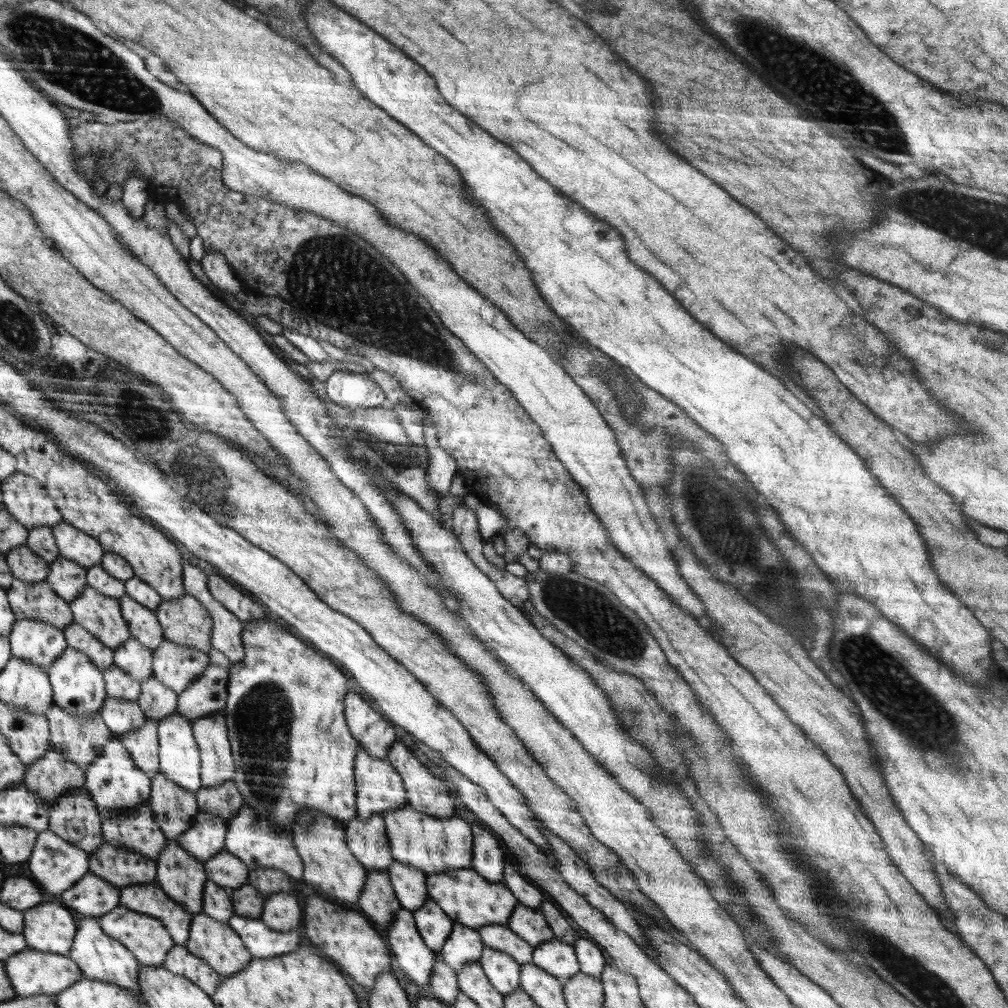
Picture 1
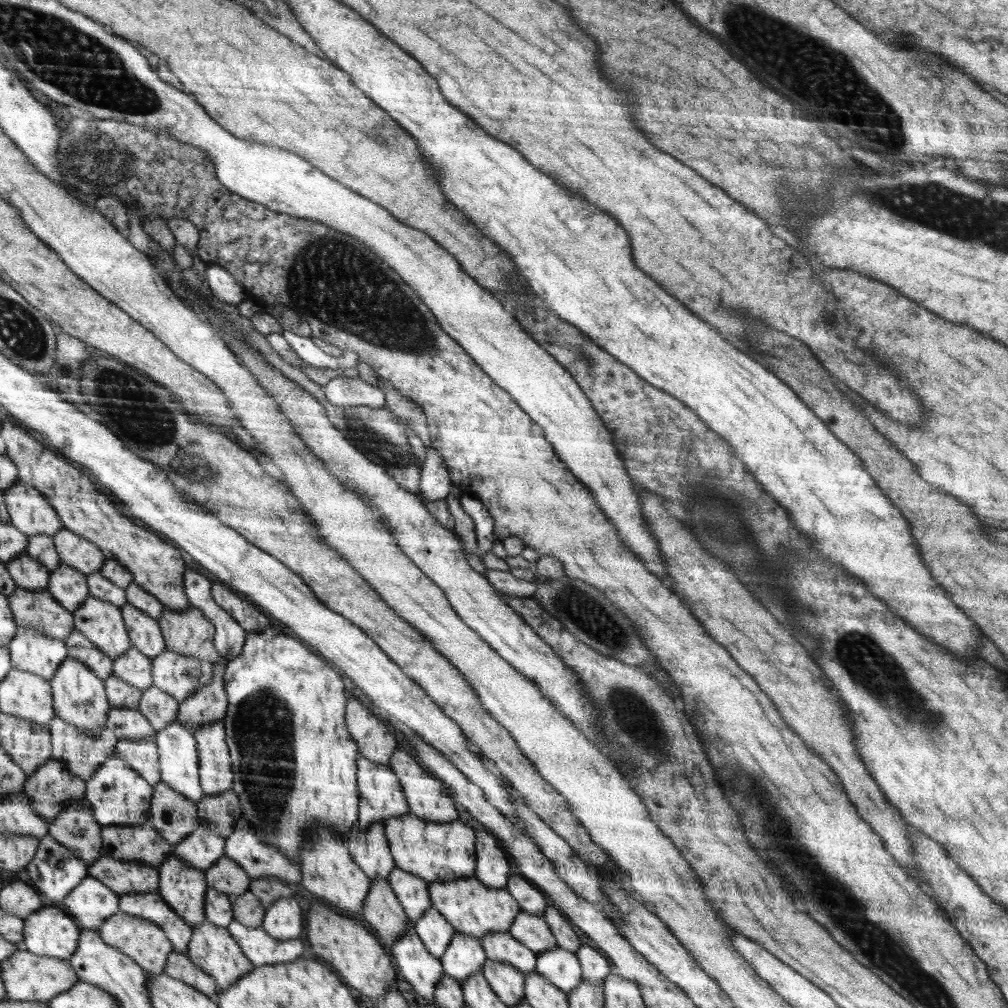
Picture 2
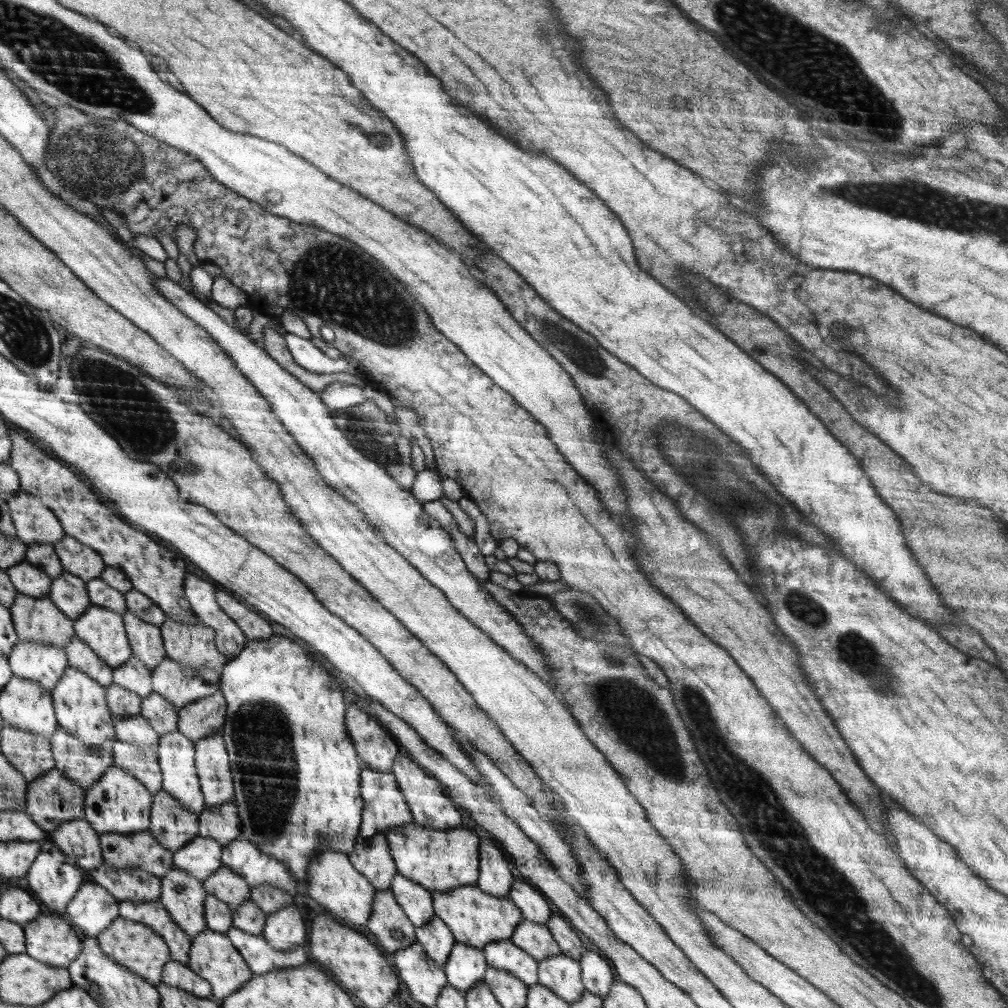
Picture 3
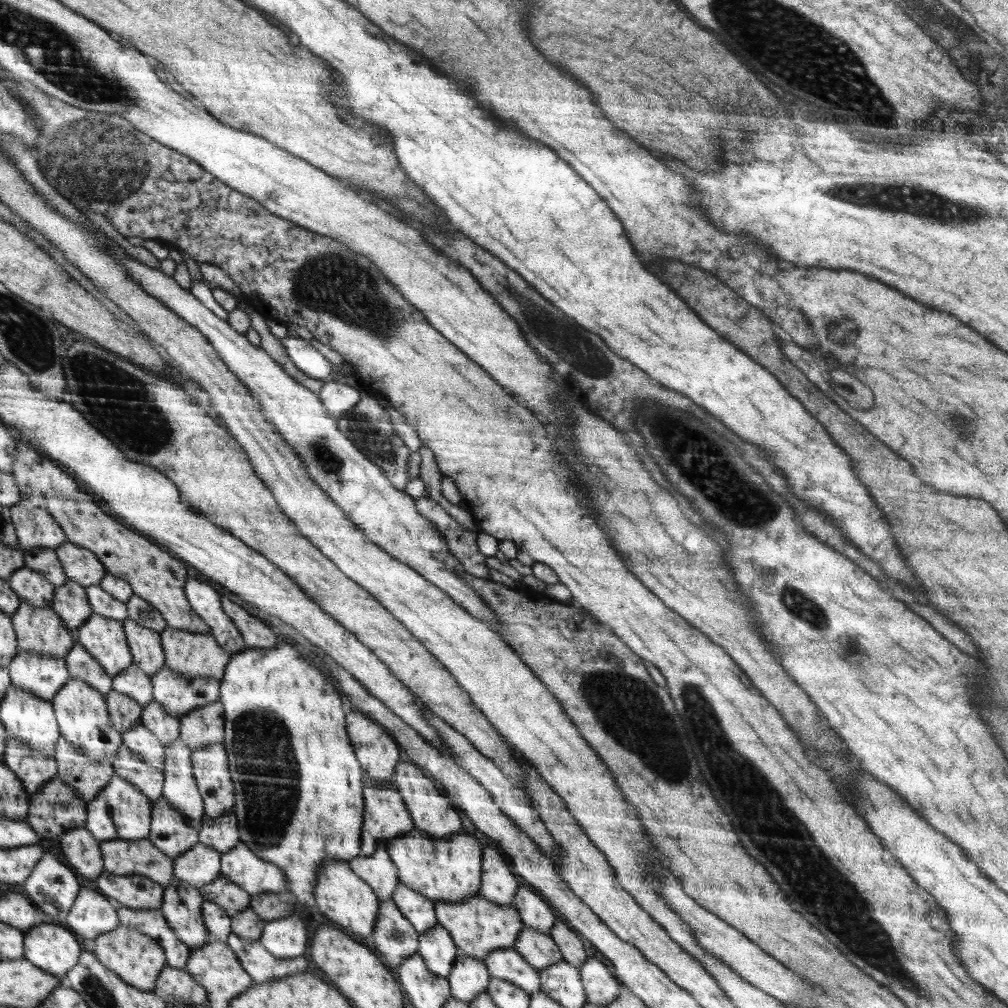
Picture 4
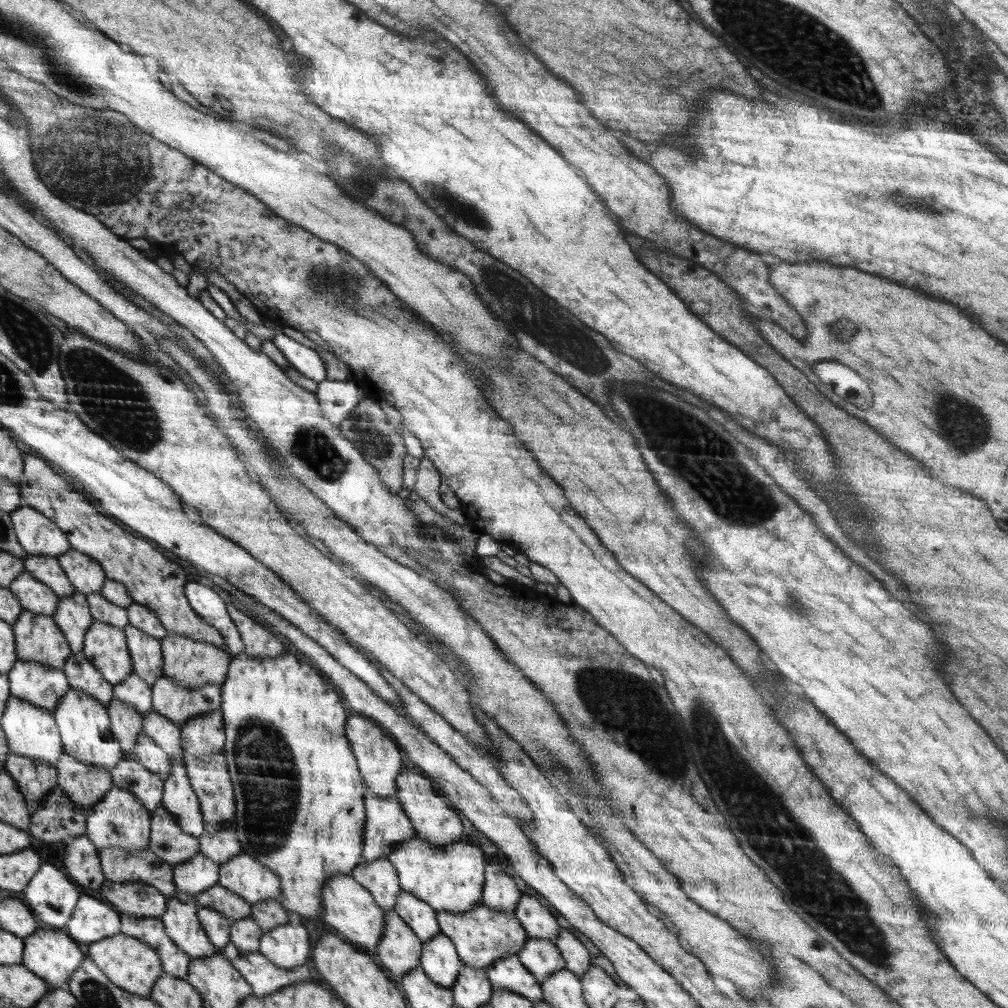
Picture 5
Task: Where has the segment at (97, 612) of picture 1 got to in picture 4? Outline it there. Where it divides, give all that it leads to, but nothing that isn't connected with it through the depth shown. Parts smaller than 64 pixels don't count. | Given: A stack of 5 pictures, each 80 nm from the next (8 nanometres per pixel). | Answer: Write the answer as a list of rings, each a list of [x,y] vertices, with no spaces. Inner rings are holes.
[[[93,612],[77,635],[92,658],[111,677],[122,674],[134,663],[122,621]]]

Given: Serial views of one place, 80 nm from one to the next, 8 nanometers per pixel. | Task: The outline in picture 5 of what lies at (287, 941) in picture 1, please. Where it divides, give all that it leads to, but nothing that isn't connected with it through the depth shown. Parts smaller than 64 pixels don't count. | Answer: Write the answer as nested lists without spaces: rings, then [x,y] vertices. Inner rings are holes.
[[[232,941],[222,951],[251,984],[252,996],[256,996],[256,998],[264,998],[264,996],[276,992],[278,988],[284,988],[284,986],[290,986],[290,984],[296,984],[296,982],[310,978],[306,964],[293,969],[283,969],[259,950],[241,953]]]

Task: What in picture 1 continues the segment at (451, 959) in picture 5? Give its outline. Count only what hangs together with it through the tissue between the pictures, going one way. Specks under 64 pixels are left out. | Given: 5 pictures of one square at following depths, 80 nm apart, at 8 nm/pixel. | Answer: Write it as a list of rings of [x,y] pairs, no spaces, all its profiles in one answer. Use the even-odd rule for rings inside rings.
[[[430,896],[413,912],[415,925],[428,948],[438,952],[453,931],[453,920]]]

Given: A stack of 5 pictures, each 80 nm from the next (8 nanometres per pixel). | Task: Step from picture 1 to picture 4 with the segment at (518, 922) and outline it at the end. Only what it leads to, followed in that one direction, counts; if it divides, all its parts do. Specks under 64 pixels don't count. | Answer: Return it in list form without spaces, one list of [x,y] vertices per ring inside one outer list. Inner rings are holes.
[[[528,926],[519,932],[515,949],[539,971],[563,960],[562,950],[553,937]]]

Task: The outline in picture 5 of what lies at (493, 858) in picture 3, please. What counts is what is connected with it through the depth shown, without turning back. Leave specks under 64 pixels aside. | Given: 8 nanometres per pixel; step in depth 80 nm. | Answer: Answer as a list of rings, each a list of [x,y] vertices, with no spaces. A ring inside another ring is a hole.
[[[490,859],[487,864],[487,882],[483,884],[484,905],[498,912],[513,913],[521,895],[513,877]]]

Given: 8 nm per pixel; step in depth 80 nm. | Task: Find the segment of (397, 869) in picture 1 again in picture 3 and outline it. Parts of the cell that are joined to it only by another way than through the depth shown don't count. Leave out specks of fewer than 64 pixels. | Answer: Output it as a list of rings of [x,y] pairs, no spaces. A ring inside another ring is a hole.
[[[396,873],[390,889],[416,930],[435,915],[434,898],[424,885]]]

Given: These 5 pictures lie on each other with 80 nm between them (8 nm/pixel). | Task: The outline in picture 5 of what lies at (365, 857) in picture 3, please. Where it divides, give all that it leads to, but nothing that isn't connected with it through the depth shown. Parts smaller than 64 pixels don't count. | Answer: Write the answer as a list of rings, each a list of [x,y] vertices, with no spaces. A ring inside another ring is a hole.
[[[381,856],[372,862],[362,861],[350,875],[372,892],[384,911],[388,912],[395,907],[402,890],[396,869],[388,857]]]

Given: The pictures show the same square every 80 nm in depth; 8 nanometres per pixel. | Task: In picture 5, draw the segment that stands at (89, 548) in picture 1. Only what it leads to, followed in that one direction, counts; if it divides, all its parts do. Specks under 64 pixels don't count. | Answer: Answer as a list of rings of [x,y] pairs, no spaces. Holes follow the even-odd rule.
[[[71,549],[57,559],[75,586],[75,592],[88,596],[103,591],[107,583],[106,570],[94,558]]]

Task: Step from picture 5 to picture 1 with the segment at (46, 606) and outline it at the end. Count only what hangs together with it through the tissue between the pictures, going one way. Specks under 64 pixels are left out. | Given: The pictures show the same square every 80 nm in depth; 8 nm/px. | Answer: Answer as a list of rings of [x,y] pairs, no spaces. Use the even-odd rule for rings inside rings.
[[[26,545],[8,552],[7,565],[16,580],[26,584],[36,584],[47,580],[51,567]]]

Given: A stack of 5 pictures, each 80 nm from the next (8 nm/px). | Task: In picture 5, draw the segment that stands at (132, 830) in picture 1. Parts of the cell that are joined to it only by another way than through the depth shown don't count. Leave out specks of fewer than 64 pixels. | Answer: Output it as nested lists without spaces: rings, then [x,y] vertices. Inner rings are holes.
[[[104,847],[99,849],[99,856],[107,881],[140,881],[151,884],[167,898],[175,893],[177,886],[174,881],[174,868],[160,860],[150,848],[127,851],[123,848]]]

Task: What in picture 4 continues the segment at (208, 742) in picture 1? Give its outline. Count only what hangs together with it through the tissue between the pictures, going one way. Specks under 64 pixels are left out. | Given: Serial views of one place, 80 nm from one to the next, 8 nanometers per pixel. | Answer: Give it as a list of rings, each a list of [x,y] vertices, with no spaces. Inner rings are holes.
[[[223,743],[191,751],[195,780],[202,793],[206,816],[227,814],[234,806],[234,787]]]

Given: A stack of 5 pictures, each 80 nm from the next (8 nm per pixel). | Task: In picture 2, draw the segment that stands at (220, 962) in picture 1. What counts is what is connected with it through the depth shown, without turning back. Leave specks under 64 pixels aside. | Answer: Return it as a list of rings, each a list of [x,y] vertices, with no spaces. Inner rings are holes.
[[[206,920],[194,928],[186,953],[204,972],[212,976],[220,991],[226,991],[231,984],[250,974],[256,967],[227,928],[216,926]]]

